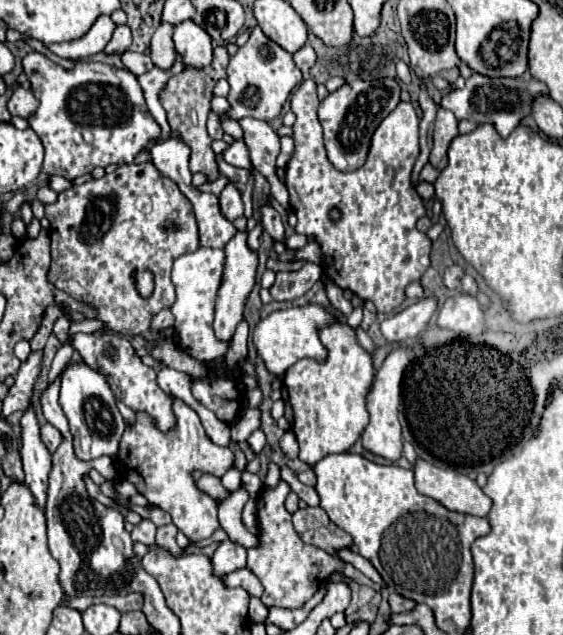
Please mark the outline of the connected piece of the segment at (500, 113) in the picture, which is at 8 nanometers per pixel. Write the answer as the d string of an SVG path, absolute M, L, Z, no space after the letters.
M473 74L463 90L451 90L441 98L441 108L451 110L457 120L473 120L477 124L493 122L501 136L507 136L525 114L531 114L531 102L537 94L547 94L547 86L539 80L527 76L523 78L489 78Z

